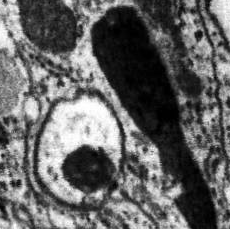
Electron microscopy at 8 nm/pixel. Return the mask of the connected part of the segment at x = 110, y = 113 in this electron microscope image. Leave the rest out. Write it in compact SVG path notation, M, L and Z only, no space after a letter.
M78 92L74 100L58 100L38 138L36 150L36 174L44 188L68 206L100 206L114 186L124 162L124 134L114 110L98 92Z

